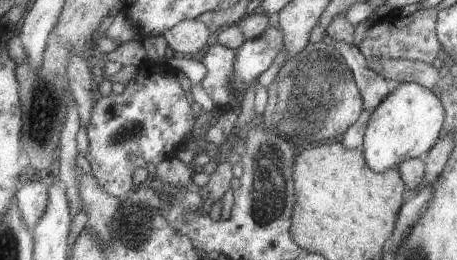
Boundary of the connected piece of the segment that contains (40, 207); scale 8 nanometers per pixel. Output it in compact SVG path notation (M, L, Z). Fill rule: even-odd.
M29 181L17 193L17 205L23 211L23 221L35 231L39 219L47 213L49 207L49 183L45 181Z

